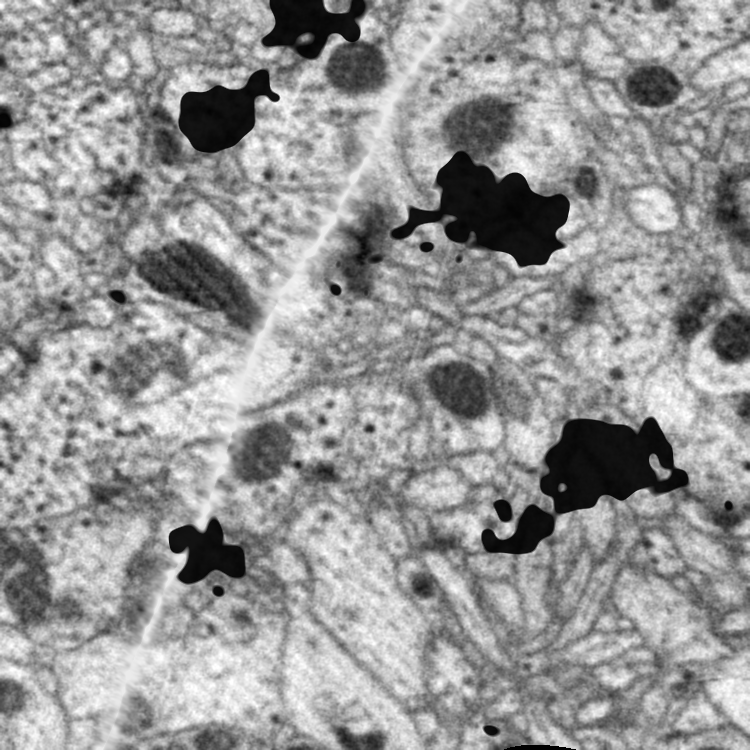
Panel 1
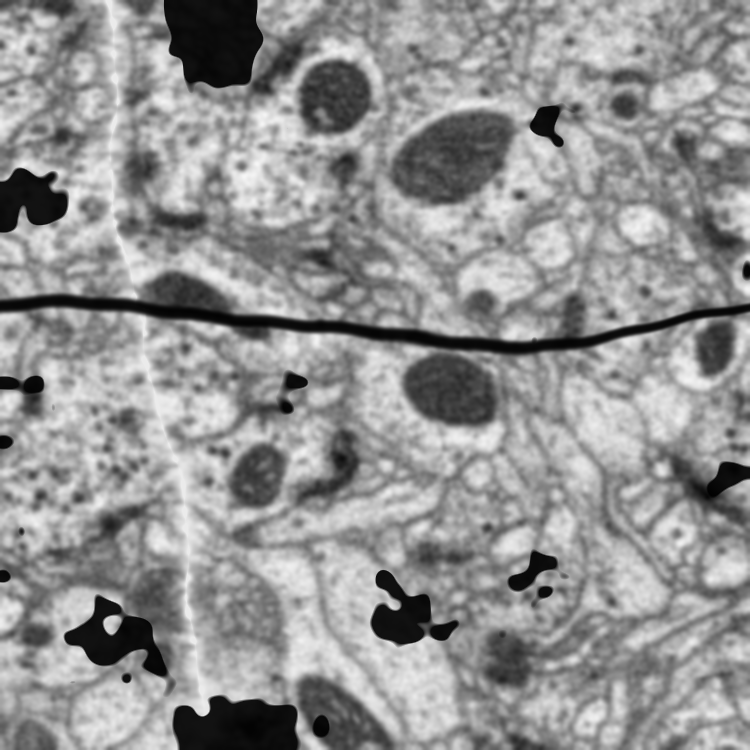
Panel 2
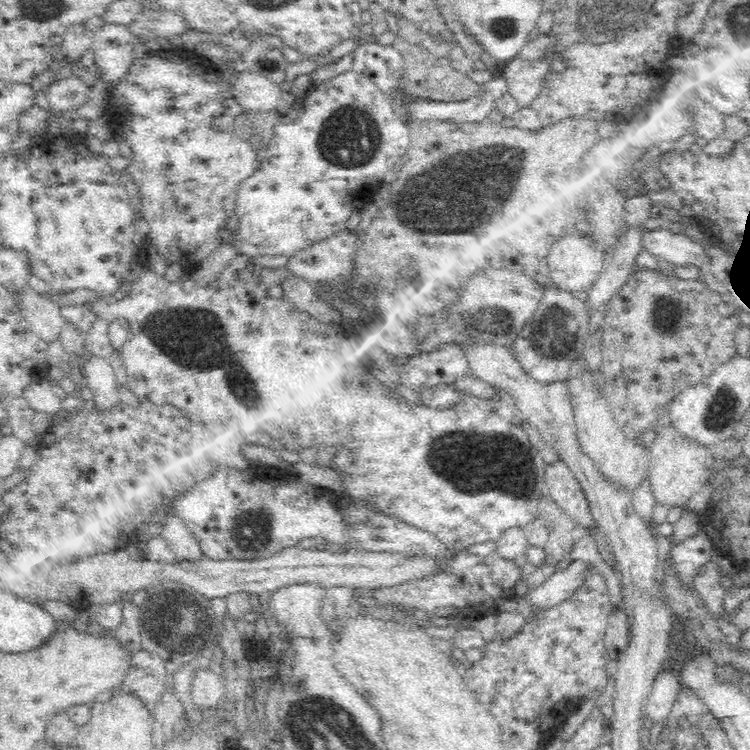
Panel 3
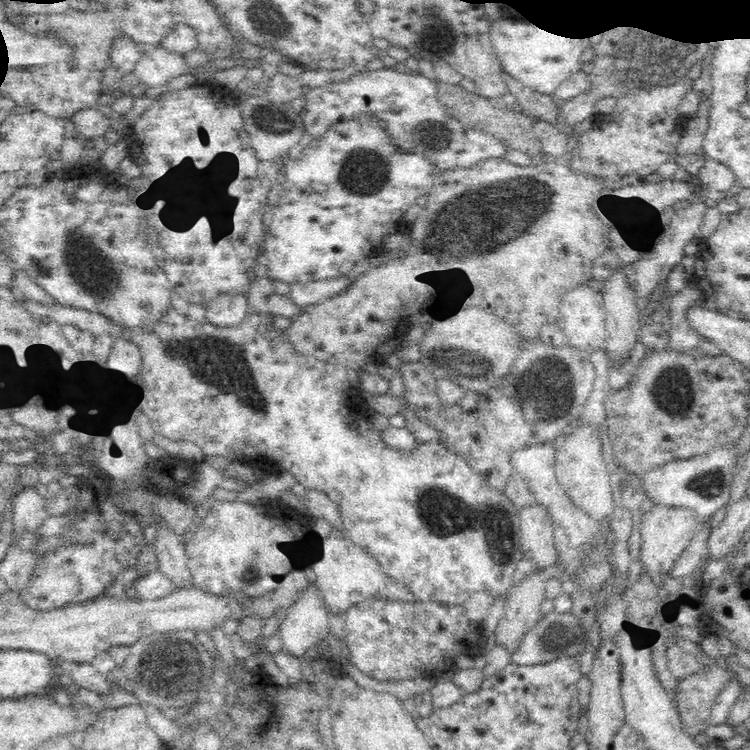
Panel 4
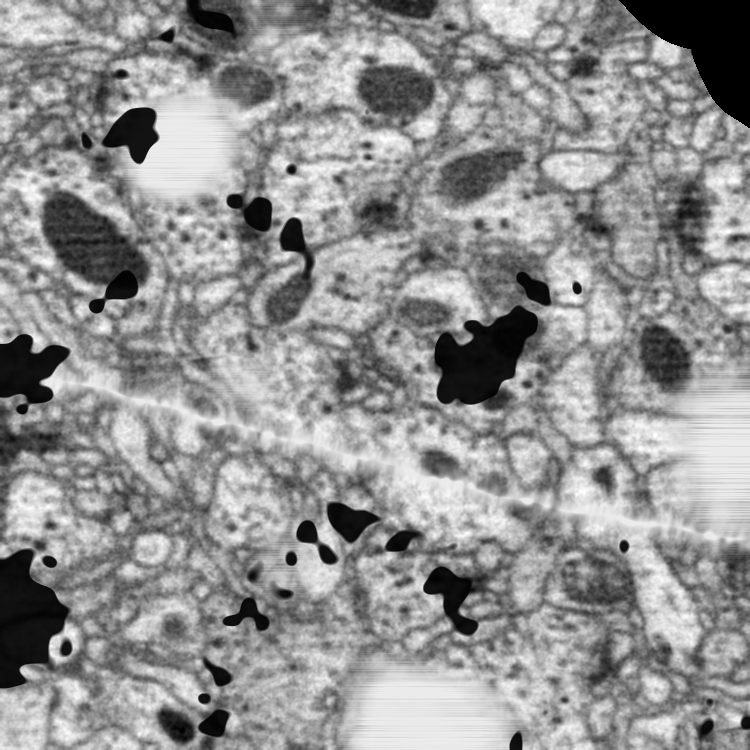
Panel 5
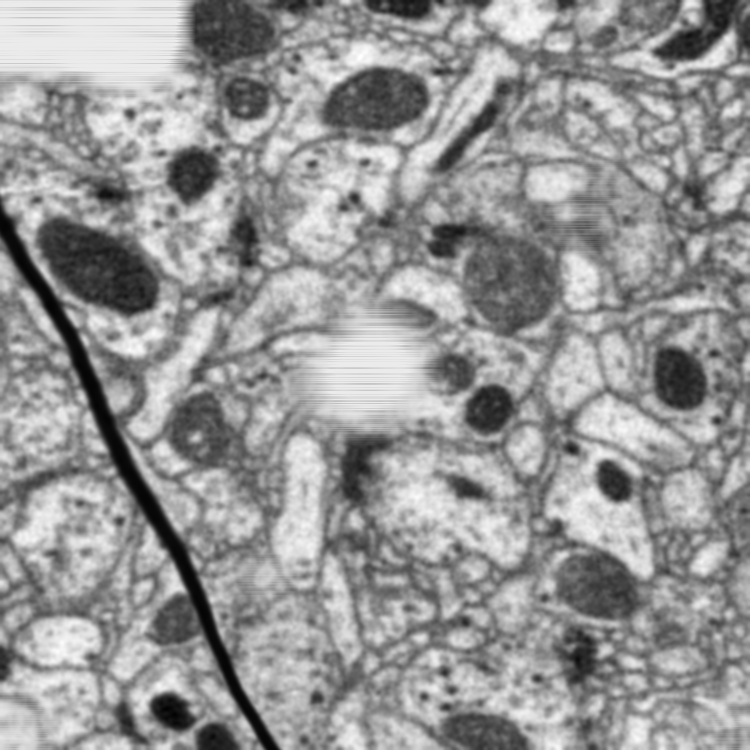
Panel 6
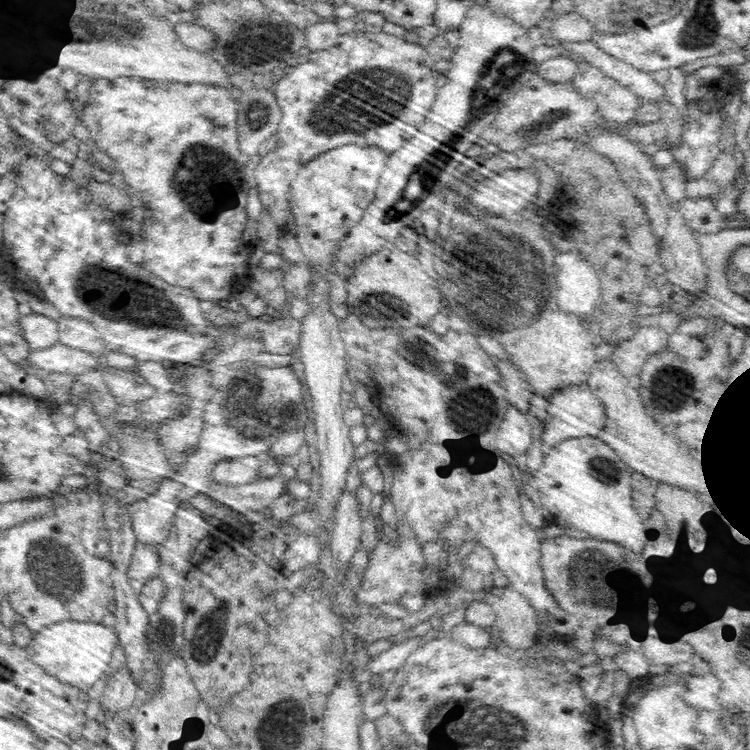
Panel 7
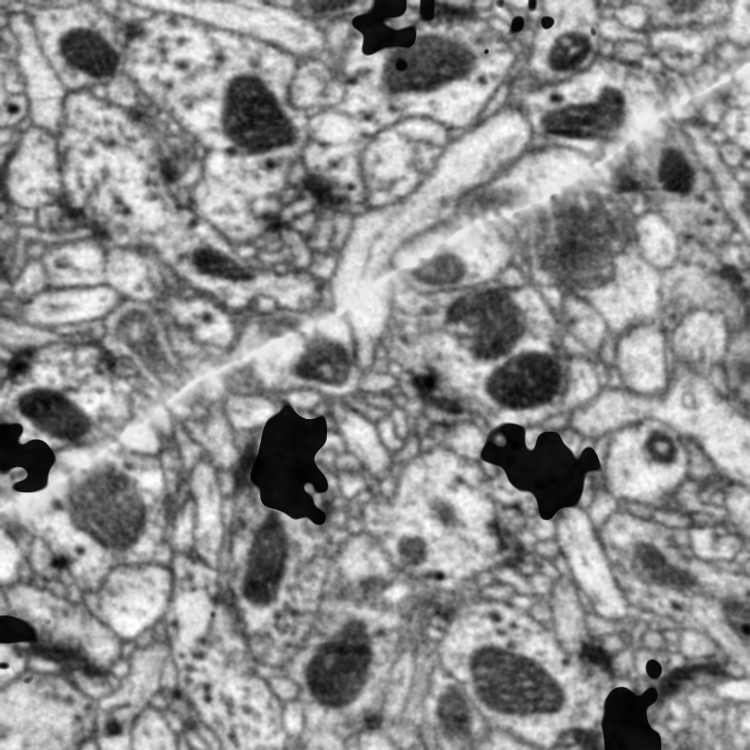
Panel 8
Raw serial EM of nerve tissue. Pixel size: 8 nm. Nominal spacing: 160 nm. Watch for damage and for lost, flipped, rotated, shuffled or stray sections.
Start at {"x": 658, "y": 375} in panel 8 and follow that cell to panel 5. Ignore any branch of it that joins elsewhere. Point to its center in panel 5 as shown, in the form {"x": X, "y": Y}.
{"x": 648, "y": 438}

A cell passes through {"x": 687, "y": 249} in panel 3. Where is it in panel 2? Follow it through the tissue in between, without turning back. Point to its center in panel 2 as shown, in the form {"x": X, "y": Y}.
{"x": 642, "y": 223}

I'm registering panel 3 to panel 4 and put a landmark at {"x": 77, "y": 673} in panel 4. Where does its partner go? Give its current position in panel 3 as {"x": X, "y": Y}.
{"x": 96, "y": 630}

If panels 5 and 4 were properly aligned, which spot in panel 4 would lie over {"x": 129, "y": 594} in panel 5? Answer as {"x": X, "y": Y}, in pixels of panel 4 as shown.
{"x": 118, "y": 632}

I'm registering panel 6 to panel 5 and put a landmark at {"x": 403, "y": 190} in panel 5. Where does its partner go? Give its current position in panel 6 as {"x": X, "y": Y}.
{"x": 405, "y": 195}

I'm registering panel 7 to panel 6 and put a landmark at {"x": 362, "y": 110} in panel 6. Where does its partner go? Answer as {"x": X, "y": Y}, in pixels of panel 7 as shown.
{"x": 362, "y": 107}

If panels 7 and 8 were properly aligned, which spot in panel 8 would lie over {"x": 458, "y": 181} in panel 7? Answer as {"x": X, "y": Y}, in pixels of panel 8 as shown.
{"x": 534, "y": 154}

